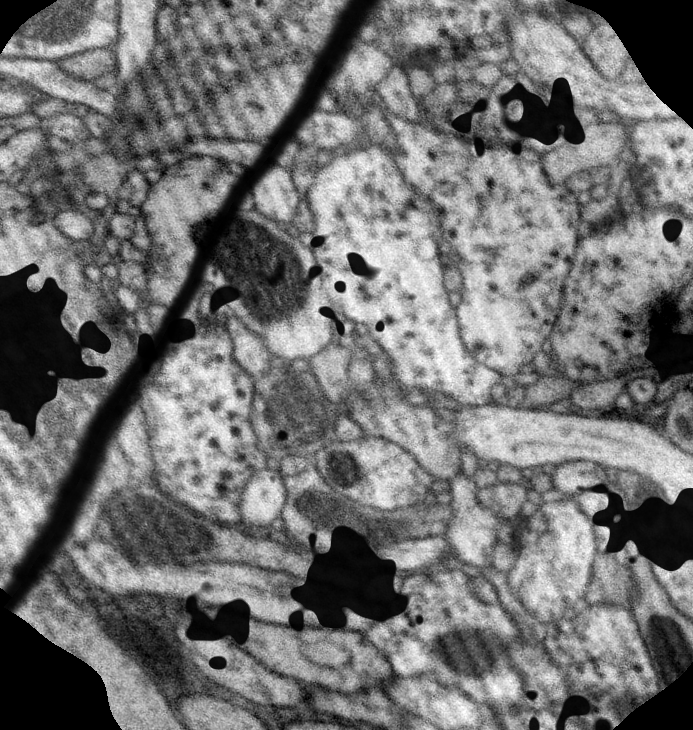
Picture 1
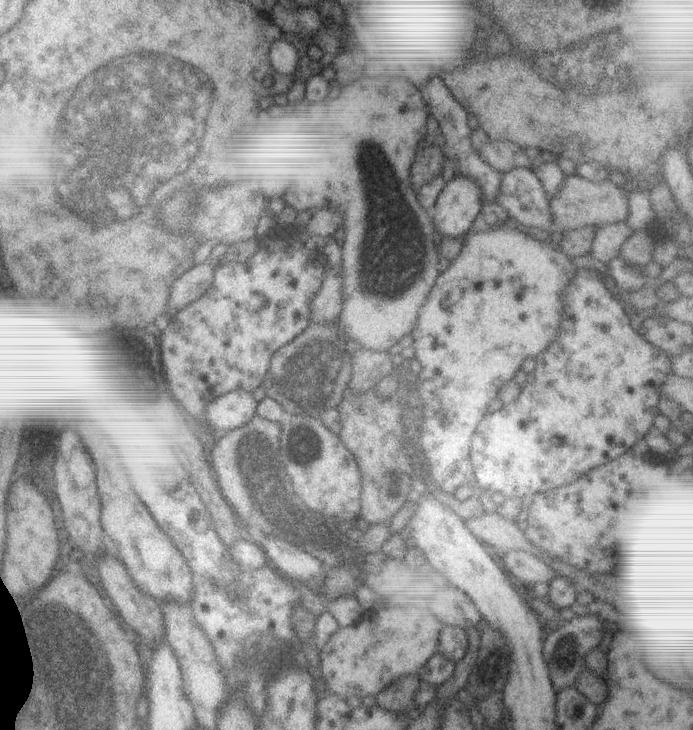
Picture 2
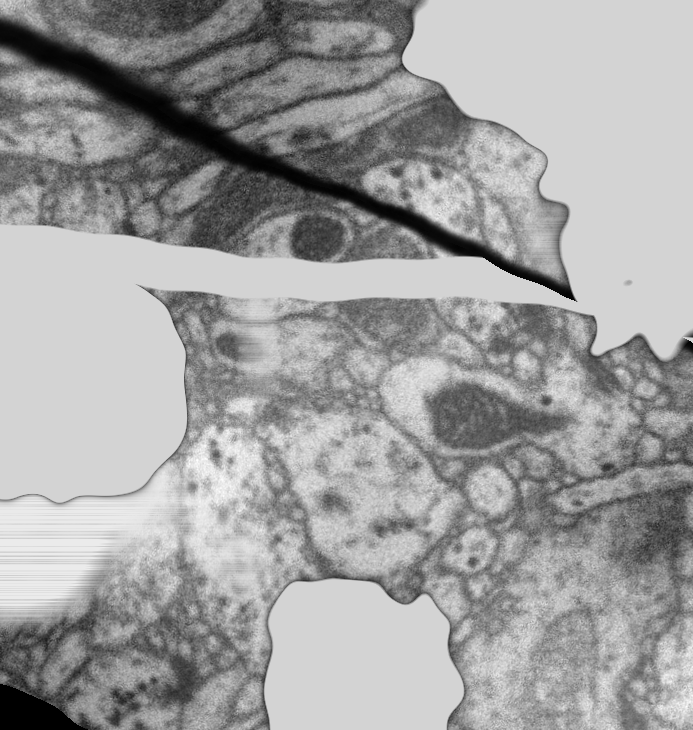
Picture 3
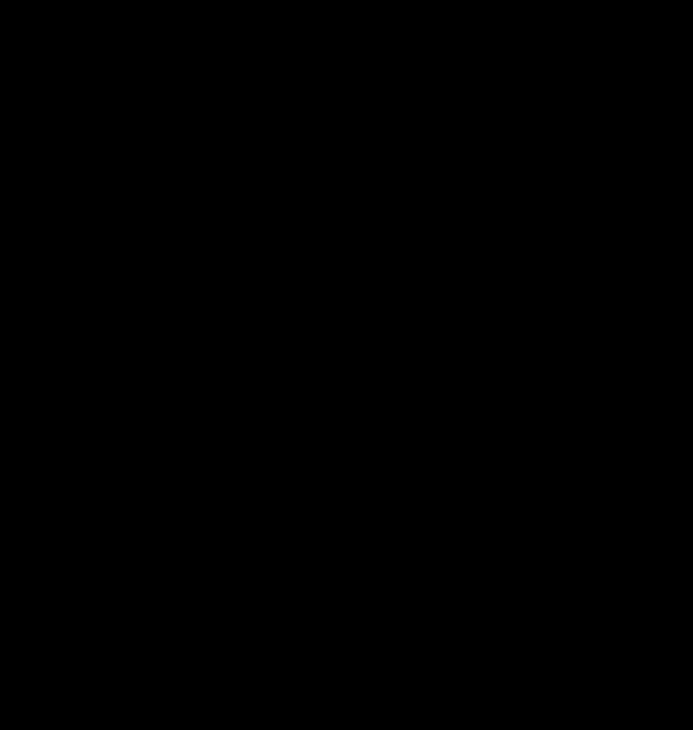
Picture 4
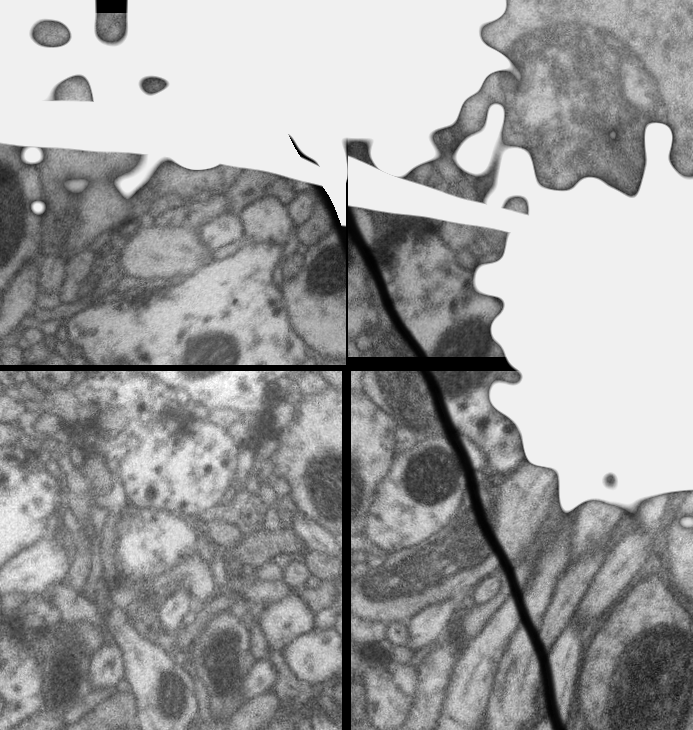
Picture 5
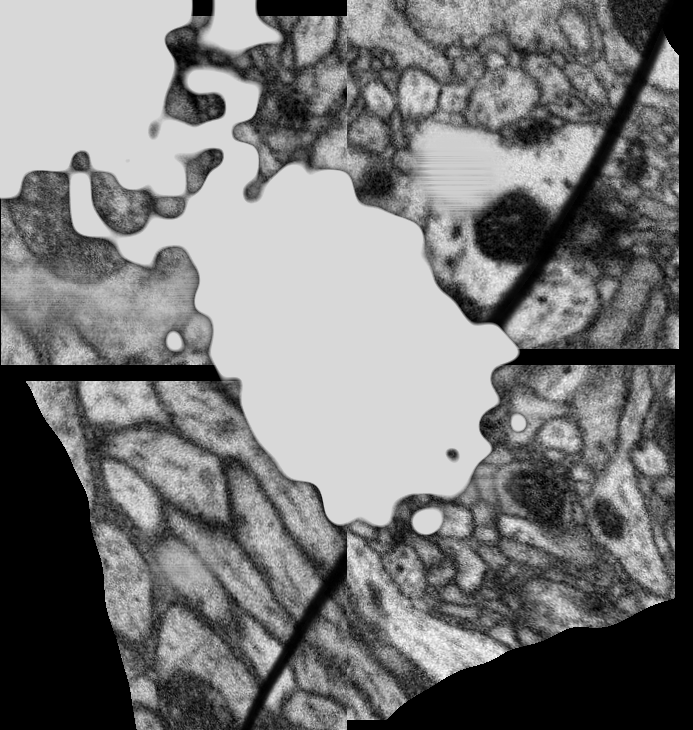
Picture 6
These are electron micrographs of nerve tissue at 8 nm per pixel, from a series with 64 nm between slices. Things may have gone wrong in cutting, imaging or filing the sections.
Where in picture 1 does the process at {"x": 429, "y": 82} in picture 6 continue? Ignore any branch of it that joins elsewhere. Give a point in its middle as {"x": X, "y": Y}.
{"x": 276, "y": 196}

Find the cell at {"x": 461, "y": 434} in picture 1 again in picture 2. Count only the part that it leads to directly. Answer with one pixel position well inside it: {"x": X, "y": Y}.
{"x": 448, "y": 546}

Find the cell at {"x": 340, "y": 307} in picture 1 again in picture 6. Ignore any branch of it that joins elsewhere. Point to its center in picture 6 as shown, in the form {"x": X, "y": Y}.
{"x": 503, "y": 207}

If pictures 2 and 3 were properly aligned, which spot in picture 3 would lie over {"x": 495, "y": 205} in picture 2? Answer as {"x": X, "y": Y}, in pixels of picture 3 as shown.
{"x": 471, "y": 525}

